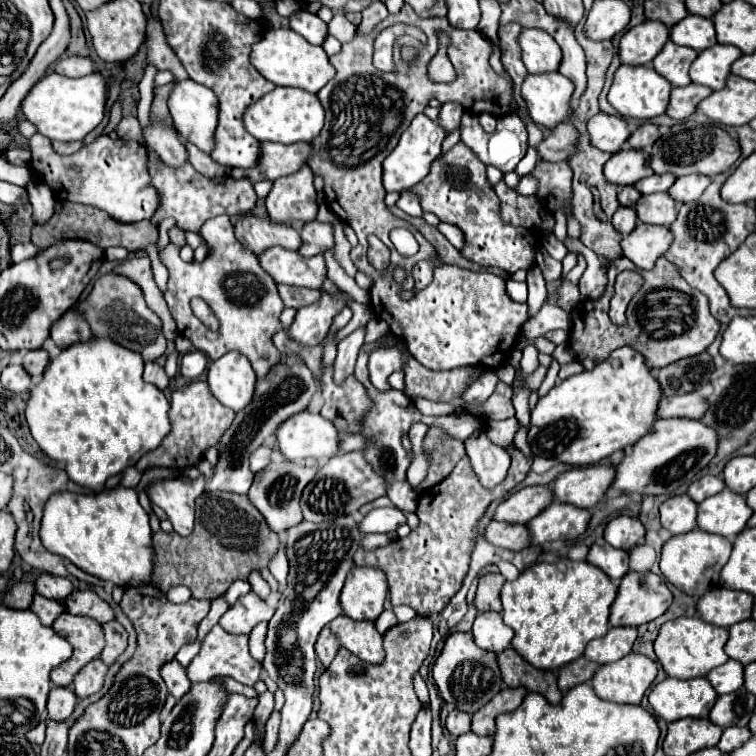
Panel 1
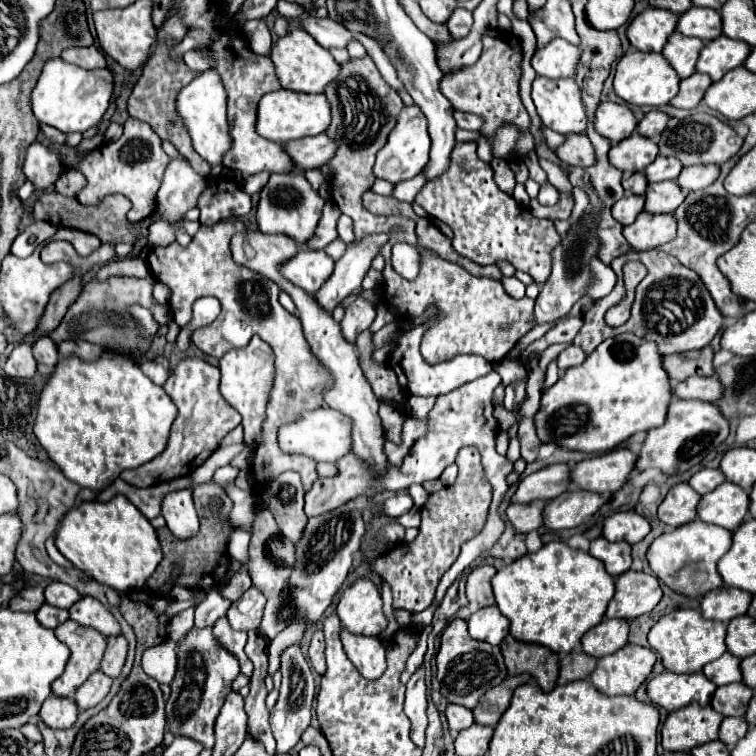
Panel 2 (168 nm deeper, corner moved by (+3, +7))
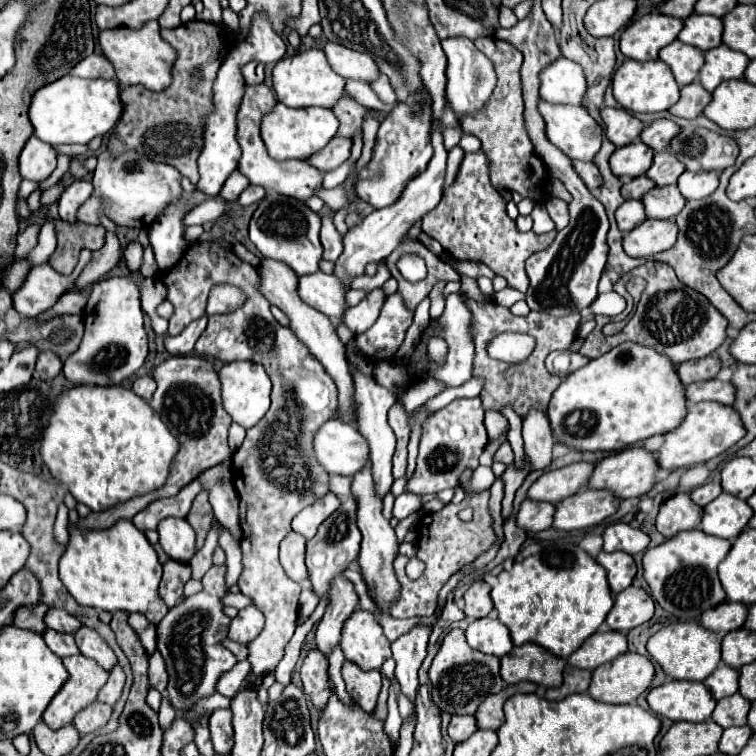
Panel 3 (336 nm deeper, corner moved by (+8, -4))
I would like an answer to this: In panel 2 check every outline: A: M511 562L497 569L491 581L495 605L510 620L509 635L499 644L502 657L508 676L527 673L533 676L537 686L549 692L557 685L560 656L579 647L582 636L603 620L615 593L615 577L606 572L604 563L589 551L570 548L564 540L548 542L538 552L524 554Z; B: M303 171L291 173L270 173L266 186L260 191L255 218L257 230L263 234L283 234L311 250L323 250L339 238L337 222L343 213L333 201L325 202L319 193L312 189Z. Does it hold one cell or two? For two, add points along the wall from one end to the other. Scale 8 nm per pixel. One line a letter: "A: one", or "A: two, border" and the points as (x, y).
A: two, border (509, 635), (521, 641), (544, 645), (559, 656)
B: two, border (326, 202), (323, 205), (314, 233), (304, 245)

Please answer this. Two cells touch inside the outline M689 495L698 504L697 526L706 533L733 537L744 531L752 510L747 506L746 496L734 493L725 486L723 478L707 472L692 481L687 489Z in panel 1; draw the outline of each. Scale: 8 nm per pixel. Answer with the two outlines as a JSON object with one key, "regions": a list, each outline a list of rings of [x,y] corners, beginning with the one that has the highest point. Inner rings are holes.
{"regions":[[[[707,472],[692,481],[687,489],[686,495],[689,495],[695,503],[701,503],[713,495],[723,491],[725,483],[720,476],[712,475]]],[[[725,486],[723,491],[707,497],[706,500],[698,503],[697,526],[706,533],[722,535],[725,537],[733,537],[744,531],[751,517],[752,510],[747,506],[746,496],[734,493]]]]}

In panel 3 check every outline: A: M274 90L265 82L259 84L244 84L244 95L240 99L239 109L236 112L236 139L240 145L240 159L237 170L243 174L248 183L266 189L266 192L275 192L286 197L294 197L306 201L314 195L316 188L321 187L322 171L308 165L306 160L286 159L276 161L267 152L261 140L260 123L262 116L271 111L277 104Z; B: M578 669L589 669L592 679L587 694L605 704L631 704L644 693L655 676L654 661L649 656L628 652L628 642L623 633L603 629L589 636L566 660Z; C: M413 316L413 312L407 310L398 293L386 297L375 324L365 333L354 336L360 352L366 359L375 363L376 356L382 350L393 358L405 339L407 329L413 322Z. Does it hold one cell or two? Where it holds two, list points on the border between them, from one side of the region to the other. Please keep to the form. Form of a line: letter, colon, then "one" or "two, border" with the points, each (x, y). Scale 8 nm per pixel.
A: one
B: two, border (627, 652), (623, 652), (608, 662), (600, 664), (592, 672)
C: one

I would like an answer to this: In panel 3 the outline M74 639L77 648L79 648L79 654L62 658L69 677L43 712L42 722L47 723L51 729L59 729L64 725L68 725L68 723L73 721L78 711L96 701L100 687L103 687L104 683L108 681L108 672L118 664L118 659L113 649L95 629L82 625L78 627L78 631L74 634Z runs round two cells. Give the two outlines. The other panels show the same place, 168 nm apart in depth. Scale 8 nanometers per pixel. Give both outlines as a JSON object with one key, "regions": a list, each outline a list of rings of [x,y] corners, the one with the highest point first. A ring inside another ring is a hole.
{"regions":[[[[82,625],[78,627],[78,631],[74,634],[74,639],[79,652],[82,655],[86,655],[86,657],[90,657],[90,659],[95,659],[95,662],[99,663],[104,670],[109,672],[111,668],[118,664],[118,659],[113,649],[95,629]]],[[[80,652],[78,655],[62,658],[62,662],[65,670],[69,673],[69,677],[66,679],[66,683],[61,686],[60,691],[49,702],[49,706],[42,716],[42,722],[47,723],[51,729],[59,729],[64,725],[68,725],[68,723],[73,721],[78,711],[96,701],[100,687],[107,683],[109,675],[107,670],[104,670],[99,663],[95,662],[95,659],[90,659],[90,657],[86,657],[86,655],[82,655]]]]}

